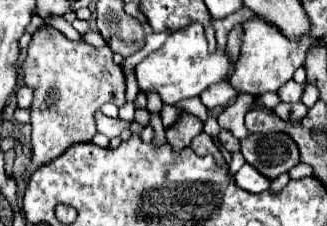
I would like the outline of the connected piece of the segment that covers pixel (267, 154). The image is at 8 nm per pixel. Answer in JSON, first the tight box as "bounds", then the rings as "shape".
{"bounds":[241,133,299,181],"shape":[[[251,133],[241,141],[241,155],[245,163],[271,181],[299,163],[297,151],[295,141],[285,133]]]}

